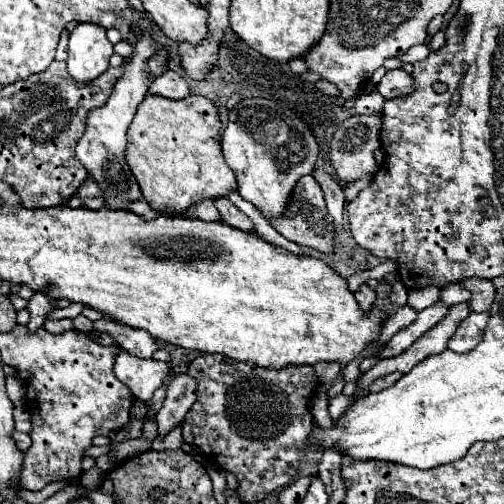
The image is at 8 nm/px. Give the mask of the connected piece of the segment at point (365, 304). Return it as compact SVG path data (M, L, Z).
M363 284L363 286L355 292L355 300L357 300L357 304L361 306L363 314L367 316L367 314L373 310L373 306L375 306L375 292L373 292L367 284Z

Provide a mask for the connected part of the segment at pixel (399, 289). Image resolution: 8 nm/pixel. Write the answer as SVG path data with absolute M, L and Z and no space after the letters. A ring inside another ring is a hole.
M395 282L391 286L391 290L389 290L389 300L391 300L391 304L395 304L399 308L405 306L405 302L407 302L407 288L401 282Z

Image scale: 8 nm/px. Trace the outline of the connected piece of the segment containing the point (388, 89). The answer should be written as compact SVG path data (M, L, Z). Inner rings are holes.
M389 70L383 76L383 80L377 84L377 90L387 100L401 98L415 90L415 82L413 82L413 76L405 70Z

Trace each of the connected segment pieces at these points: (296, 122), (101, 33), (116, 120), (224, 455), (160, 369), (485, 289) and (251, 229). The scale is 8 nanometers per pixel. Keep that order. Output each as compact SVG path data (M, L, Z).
M247 98L245 108L229 112L229 124L223 132L223 156L237 174L237 190L243 200L251 202L265 218L281 218L299 178L311 174L319 148L311 130L297 114L265 98Z
M79 23L69 35L67 72L77 82L91 82L109 68L113 44L105 36L105 28L93 23Z
M129 32L127 42L135 48L131 58L127 58L125 62L125 70L121 74L121 78L117 80L117 84L113 86L111 96L107 98L107 102L101 108L95 108L85 122L85 134L77 144L77 158L79 162L87 168L87 172L97 180L99 188L109 190L105 204L109 208L127 208L129 202L139 200L141 198L141 190L139 184L135 180L135 176L129 170L129 164L125 160L125 148L127 148L127 128L135 116L137 106L143 102L143 98L147 96L147 88L153 82L151 72L147 70L147 60L161 48L157 44L155 38L151 36L137 36L133 32Z
M221 354L197 356L189 372L199 384L197 400L183 420L183 440L193 446L203 446L203 452L215 458L215 464L233 472L239 480L239 498L243 502L257 502L269 492L285 488L297 474L301 452L313 430L313 416L309 412L311 396L317 388L317 376L311 366L287 366L287 368L261 368L245 362L235 362Z
M119 350L115 358L113 372L115 376L131 390L131 394L147 402L153 392L165 382L171 366L157 360L141 360L125 350Z
M467 278L461 282L473 296L469 300L471 312L487 312L489 306L493 304L495 298L495 286L491 280L481 280L481 278Z
M221 198L221 202L215 202L219 214L221 214L221 222L237 228L237 230L243 230L243 232L249 232L249 234L255 234L255 226L251 222L249 216L245 216L241 210L237 210L227 198Z

